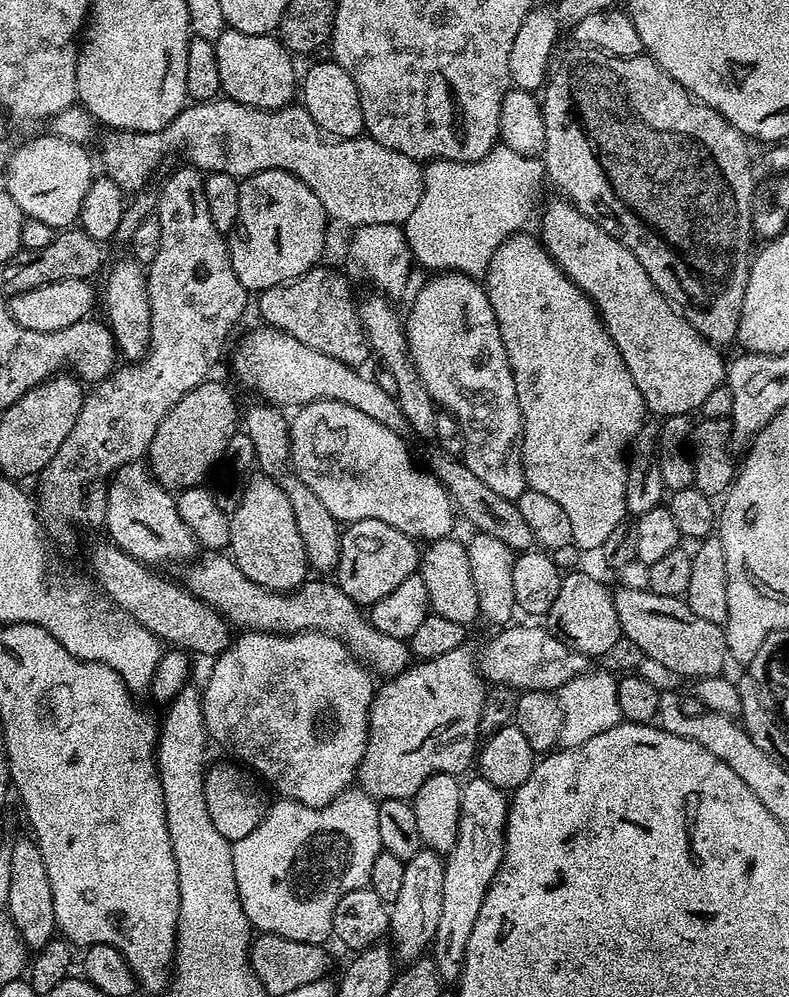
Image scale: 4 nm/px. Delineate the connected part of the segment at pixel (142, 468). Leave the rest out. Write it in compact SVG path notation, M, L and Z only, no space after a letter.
M143 459L130 462L122 466L112 475L108 481L108 495L104 498L104 523L108 528L111 543L117 544L123 552L130 554L141 564L160 566L156 564L176 564L179 560L191 561L192 555L198 552L196 539L190 534L190 530L178 514L176 496L156 481L147 463Z

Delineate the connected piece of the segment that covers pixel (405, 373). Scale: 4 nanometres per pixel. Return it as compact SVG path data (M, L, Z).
M372 294L369 300L361 299L358 307L360 309L360 321L362 326L368 331L368 347L374 353L379 363L394 374L398 384L396 401L398 406L402 406L402 414L406 414L406 422L410 422L413 433L418 437L435 437L436 434L436 414L438 405L432 399L418 370L414 366L412 356L408 353L408 334L404 330L404 320L392 309L393 301L380 294Z

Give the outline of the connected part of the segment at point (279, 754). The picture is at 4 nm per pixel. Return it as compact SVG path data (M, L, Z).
M244 630L233 639L232 644L225 652L220 653L211 661L211 664L212 673L209 674L204 688L202 687L200 705L204 711L204 725L209 737L215 743L217 740L226 751L233 752L237 756L233 757L241 765L251 769L261 781L269 780L280 791L279 795L285 800L293 800L311 808L321 808L334 802L342 793L353 787L360 770L360 763L364 757L364 751L368 745L368 711L372 708L372 697L376 695L378 684L377 681L372 681L374 679L373 673L361 661L357 660L355 654L343 642L328 632L281 634Z

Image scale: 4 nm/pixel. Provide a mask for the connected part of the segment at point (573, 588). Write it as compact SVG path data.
M572 572L569 576L567 573L561 579L558 598L554 598L554 606L550 606L546 617L546 627L558 642L589 658L607 657L610 646L622 635L610 588L588 572Z

